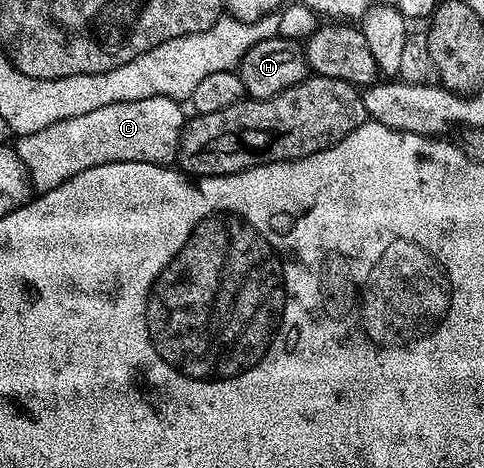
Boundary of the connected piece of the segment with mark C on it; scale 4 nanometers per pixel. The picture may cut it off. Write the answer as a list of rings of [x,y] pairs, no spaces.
[[[167,96],[140,98],[136,102],[116,102],[92,114],[80,114],[64,122],[52,122],[36,134],[17,137],[16,151],[24,162],[26,173],[35,193],[41,194],[60,186],[68,178],[88,170],[92,166],[104,166],[112,162],[148,162],[149,164],[169,165],[177,157],[182,129],[186,127],[187,113],[182,113],[183,105]]]

